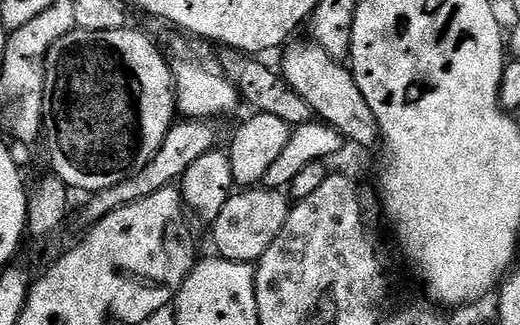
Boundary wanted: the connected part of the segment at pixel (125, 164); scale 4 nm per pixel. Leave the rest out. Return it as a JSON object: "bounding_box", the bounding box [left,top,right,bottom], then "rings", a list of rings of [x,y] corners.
{"bounding_box":[43,26,178,194],"rings":[[[125,26],[118,30],[82,30],[75,31],[58,38],[49,48],[45,56],[45,82],[44,82],[44,105],[43,105],[43,143],[48,143],[48,156],[52,159],[51,170],[60,177],[69,189],[81,188],[85,194],[101,192],[118,182],[122,182],[127,176],[131,176],[135,168],[146,166],[154,154],[162,146],[166,134],[171,130],[178,116],[178,105],[176,103],[176,89],[174,87],[173,69],[168,69],[162,53],[156,49],[156,44],[144,32],[135,32],[132,26]]]}

